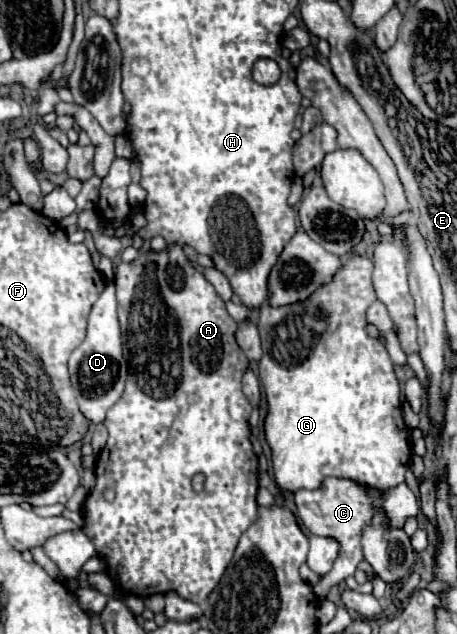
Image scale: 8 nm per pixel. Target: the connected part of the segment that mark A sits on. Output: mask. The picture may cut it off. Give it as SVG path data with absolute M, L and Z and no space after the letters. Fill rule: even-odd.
M171 244L169 250L165 252L141 252L141 256L129 264L121 262L115 272L115 286L117 286L117 302L119 302L119 322L121 322L121 332L123 332L123 352L129 362L129 374L127 374L127 386L123 396L109 408L107 418L105 418L105 428L109 432L109 440L105 448L99 452L97 462L95 462L95 488L87 494L85 504L83 504L83 532L93 540L95 550L99 558L103 558L107 566L107 574L113 580L115 588L119 594L135 594L139 598L147 598L153 594L167 594L167 592L177 592L183 600L203 604L207 596L213 592L213 588L219 584L229 560L233 558L235 546L239 542L239 536L253 524L257 518L257 504L255 504L255 494L257 494L257 480L259 480L259 462L253 452L253 444L249 440L249 430L247 430L247 406L249 406L249 416L251 416L251 404L245 400L245 394L241 390L241 378L249 370L249 360L235 342L235 330L237 322L227 314L225 302L221 296L215 292L215 288L205 280L203 274L199 274L183 254L179 244ZM195 474L203 474L205 484L201 492L195 492L191 488L191 478ZM113 490L115 498L105 500L103 492Z

